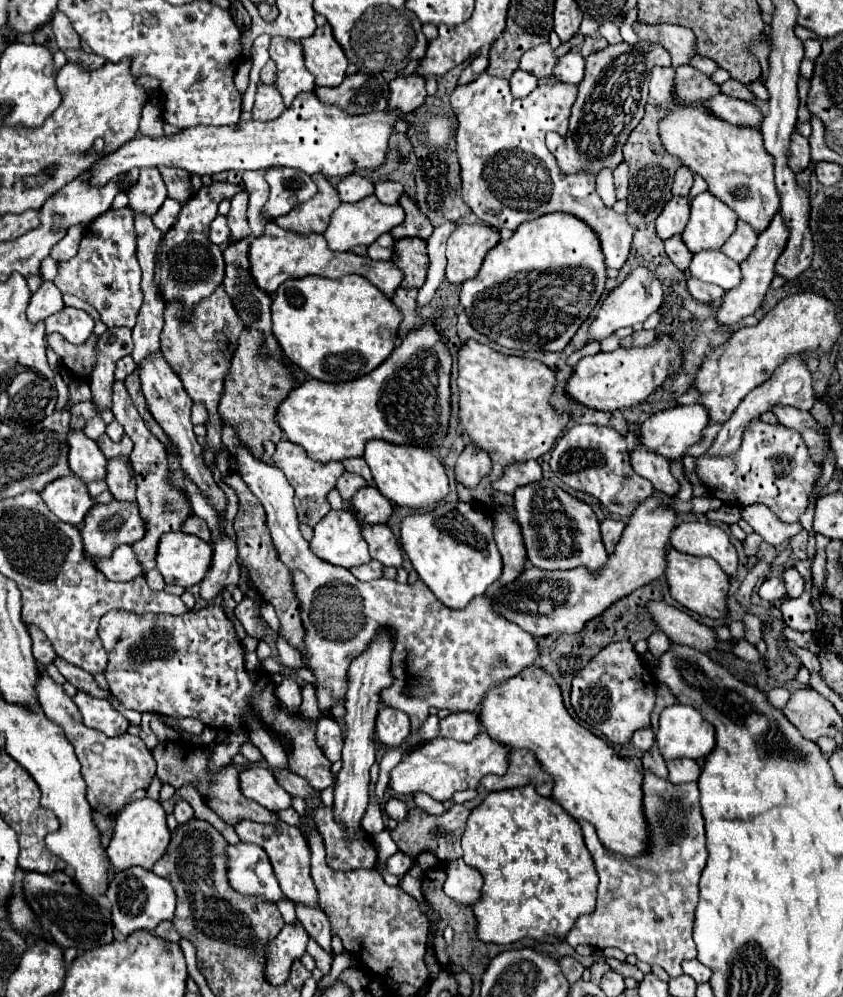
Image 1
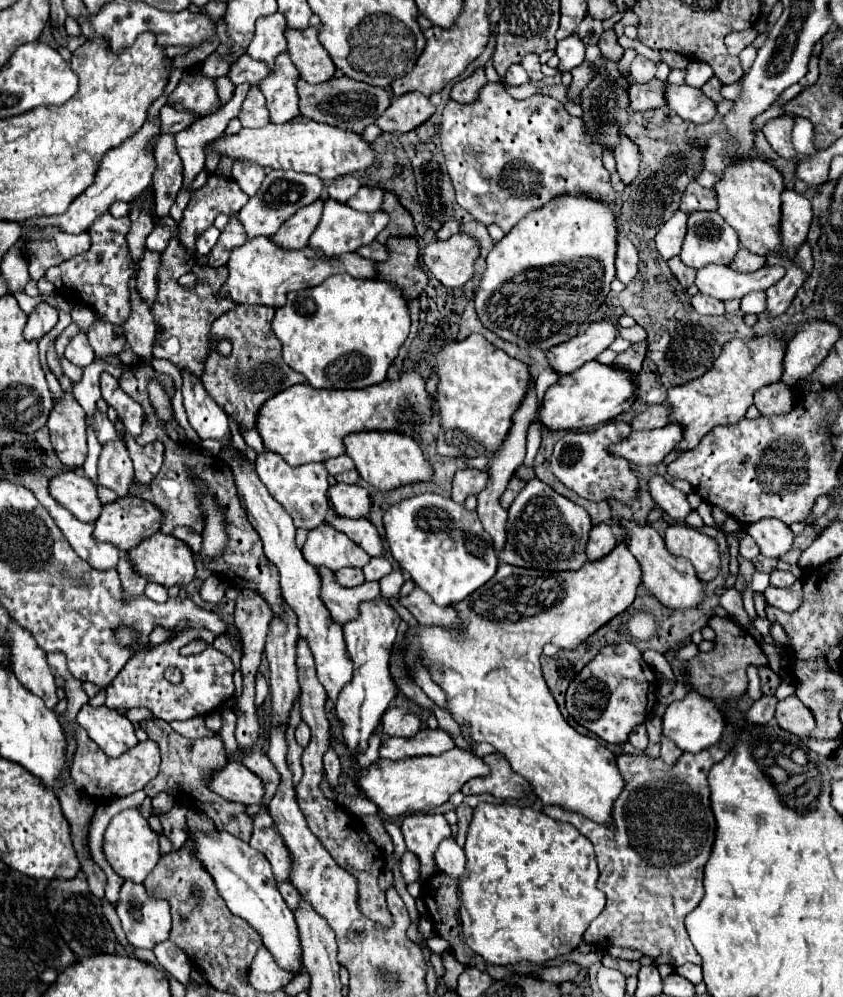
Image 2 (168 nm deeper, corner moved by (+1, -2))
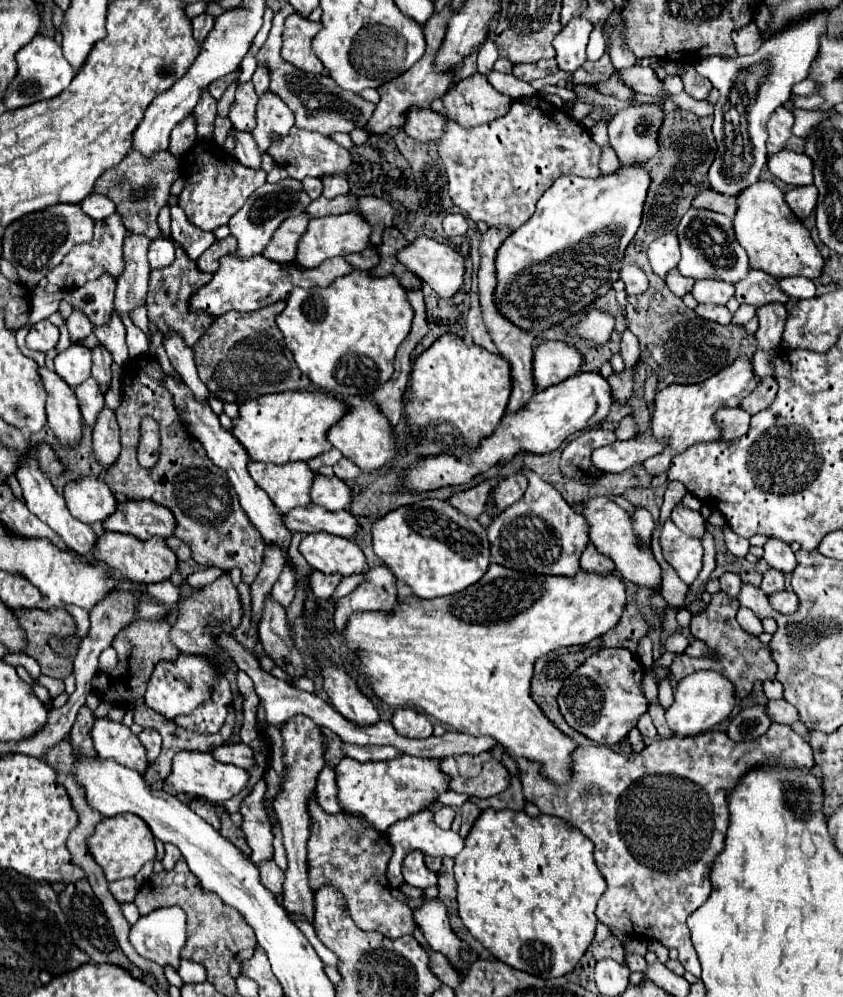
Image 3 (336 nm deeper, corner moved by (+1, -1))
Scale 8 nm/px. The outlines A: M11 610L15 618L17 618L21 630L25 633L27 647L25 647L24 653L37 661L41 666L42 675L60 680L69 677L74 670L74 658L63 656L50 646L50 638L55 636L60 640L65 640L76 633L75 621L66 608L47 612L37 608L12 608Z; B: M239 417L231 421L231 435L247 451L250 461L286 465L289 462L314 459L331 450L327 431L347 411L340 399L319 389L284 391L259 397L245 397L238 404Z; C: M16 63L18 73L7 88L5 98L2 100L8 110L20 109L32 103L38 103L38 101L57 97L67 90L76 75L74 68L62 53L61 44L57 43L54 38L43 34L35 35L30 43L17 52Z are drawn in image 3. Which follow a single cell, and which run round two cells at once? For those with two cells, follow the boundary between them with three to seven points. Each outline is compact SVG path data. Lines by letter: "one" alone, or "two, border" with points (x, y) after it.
A: one
B: one
C: one

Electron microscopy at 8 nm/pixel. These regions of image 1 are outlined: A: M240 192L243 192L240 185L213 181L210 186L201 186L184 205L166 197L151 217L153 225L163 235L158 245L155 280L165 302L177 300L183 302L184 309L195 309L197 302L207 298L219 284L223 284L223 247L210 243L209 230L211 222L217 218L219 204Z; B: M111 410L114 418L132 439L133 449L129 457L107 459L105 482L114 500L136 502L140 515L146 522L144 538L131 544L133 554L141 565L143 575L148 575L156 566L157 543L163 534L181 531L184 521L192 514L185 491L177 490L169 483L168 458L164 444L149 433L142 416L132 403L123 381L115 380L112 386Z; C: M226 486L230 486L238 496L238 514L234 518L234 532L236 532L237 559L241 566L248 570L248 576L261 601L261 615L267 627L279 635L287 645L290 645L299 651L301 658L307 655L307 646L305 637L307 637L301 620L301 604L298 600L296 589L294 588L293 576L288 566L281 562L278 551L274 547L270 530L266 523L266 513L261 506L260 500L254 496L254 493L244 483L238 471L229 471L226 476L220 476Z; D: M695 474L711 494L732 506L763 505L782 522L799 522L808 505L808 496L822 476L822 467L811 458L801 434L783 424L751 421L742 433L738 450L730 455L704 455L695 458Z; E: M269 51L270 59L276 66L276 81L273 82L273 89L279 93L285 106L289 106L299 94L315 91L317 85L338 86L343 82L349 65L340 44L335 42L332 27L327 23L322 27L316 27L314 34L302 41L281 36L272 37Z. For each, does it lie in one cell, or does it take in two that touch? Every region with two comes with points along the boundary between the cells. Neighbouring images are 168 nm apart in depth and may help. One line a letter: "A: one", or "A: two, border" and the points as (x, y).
A: two, border (182, 204), (177, 213), (175, 224), (163, 235)
B: two, border (129, 456), (136, 483), (135, 501)
C: two, border (263, 602), (266, 601), (274, 610), (279, 631)
D: one
E: two, border (300, 41), (303, 63), (312, 74), (316, 85)

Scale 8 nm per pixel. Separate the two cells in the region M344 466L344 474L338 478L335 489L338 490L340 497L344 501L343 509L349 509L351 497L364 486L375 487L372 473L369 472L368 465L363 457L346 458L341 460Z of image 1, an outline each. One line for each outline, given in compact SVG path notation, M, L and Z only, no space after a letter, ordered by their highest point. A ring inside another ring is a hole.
M363 457L346 458L341 460L341 465L344 466L345 471L359 474L361 478L364 478L369 487L375 487L372 473L369 472L368 465L363 460Z
M344 471L344 474L338 478L335 489L338 490L340 497L344 501L343 509L349 509L351 497L356 493L356 490L360 490L367 485L364 478L361 478L359 474L354 474L348 471Z

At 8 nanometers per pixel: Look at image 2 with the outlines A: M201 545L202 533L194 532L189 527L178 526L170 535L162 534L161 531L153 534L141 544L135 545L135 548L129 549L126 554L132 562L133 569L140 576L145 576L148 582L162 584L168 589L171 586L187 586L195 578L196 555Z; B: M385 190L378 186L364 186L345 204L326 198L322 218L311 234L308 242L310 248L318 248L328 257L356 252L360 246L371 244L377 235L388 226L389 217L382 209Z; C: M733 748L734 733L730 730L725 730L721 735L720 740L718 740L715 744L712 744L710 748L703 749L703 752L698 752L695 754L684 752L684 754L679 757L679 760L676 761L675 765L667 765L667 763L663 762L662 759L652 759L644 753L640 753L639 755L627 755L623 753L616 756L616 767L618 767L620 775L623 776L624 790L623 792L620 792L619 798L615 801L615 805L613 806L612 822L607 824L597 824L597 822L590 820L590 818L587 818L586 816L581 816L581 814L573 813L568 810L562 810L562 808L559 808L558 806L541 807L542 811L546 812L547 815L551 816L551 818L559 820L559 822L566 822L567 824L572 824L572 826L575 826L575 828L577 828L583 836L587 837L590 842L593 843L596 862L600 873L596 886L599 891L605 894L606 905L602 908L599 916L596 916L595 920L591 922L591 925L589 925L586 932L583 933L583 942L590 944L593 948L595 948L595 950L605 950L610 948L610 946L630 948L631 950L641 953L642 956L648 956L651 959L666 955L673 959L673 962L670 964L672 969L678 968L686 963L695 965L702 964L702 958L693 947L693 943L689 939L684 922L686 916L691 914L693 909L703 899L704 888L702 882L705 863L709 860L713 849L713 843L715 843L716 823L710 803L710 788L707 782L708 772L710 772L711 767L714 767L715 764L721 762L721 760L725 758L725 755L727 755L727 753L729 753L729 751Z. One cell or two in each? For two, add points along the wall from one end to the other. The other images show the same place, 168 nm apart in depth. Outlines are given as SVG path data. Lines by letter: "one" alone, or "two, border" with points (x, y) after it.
A: two, border (173, 533), (184, 543), (195, 555)
B: two, border (345, 203), (355, 209), (366, 212), (381, 209)
C: one

